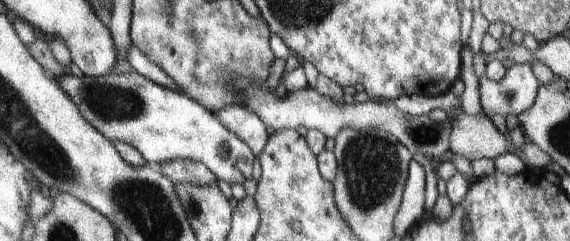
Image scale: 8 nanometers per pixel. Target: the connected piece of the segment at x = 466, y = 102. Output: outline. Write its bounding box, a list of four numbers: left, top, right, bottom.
[459,44,481,116]

